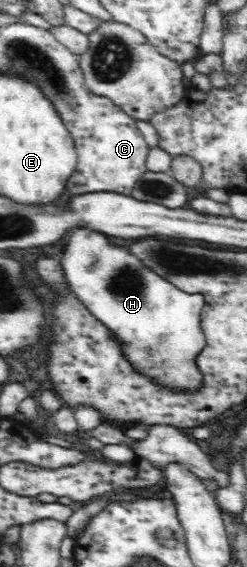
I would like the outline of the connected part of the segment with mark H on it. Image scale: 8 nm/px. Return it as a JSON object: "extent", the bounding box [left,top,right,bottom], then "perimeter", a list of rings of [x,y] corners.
{"extent":[62,229,204,387],"perimeter":[[[76,229],[68,237],[68,245],[62,255],[62,265],[66,269],[66,277],[76,291],[78,298],[84,305],[100,319],[104,321],[114,333],[122,346],[126,347],[130,361],[134,361],[140,367],[146,367],[152,375],[160,377],[164,385],[176,385],[176,387],[198,387],[201,373],[198,373],[192,359],[196,353],[204,347],[204,337],[200,333],[200,311],[204,307],[202,295],[186,295],[178,291],[174,285],[162,281],[154,273],[150,273],[136,257],[130,257],[124,249],[114,247],[100,231],[94,229]]]}

